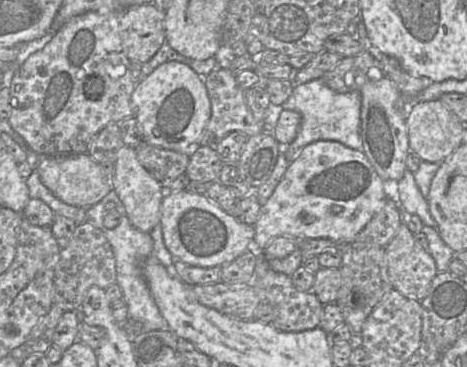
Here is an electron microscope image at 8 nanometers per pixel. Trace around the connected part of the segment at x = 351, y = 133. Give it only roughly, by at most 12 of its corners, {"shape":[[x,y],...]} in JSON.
{"shape":[[321,78],[293,87],[281,104],[301,115],[279,145],[288,165],[307,145],[361,150],[359,91],[334,92]]}

